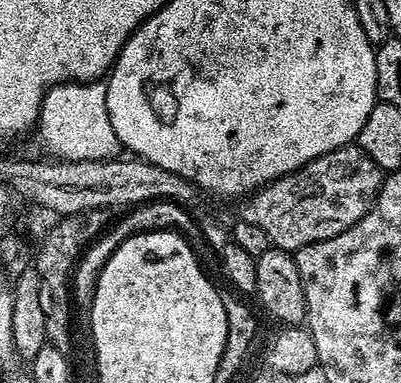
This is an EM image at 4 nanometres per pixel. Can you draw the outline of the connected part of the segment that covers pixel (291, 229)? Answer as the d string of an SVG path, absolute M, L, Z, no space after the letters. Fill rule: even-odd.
M357 143L345 144L257 189L244 201L243 218L261 227L272 247L293 254L303 246L335 238L355 226L372 208L382 179L381 168L367 158Z

